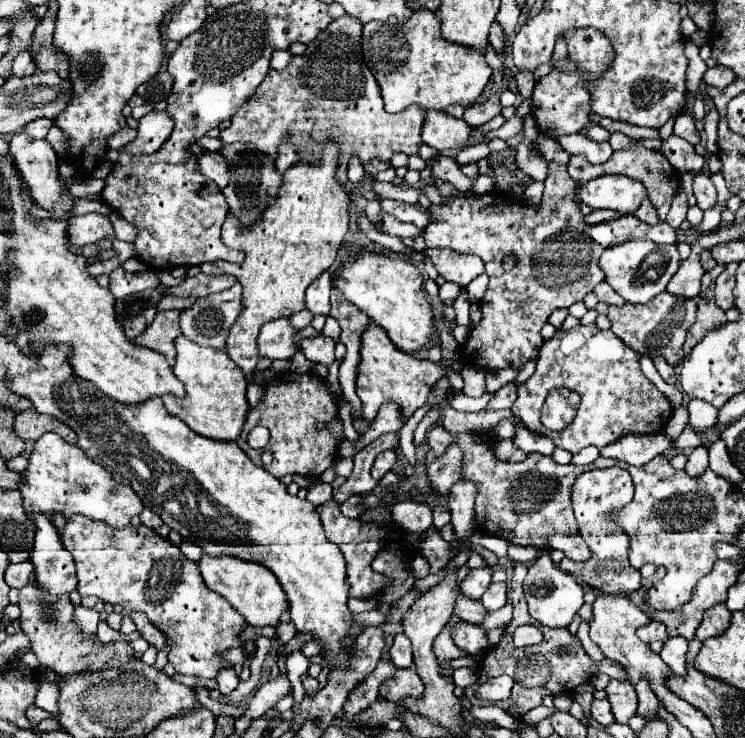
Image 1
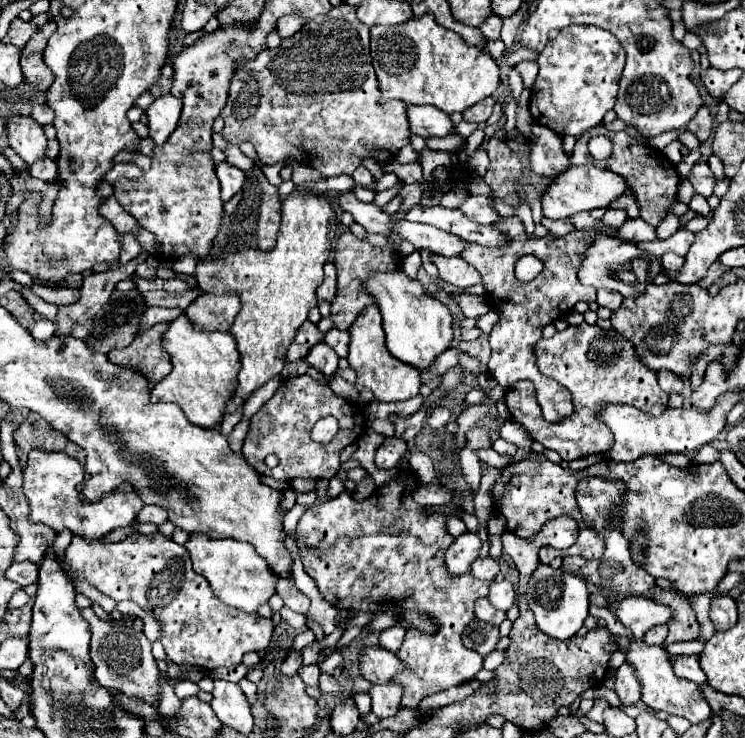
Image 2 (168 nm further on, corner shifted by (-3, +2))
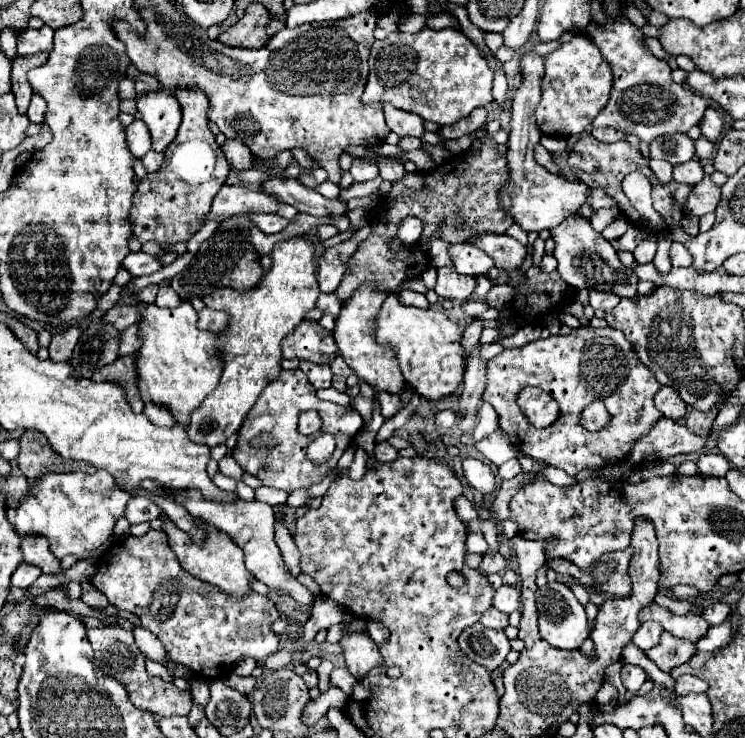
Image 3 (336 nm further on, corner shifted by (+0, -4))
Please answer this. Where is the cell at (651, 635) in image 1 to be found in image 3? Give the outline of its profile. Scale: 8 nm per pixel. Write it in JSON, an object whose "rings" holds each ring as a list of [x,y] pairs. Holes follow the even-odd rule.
{"rings":[[[642,622],[640,628],[636,630],[632,642],[640,650],[648,650],[648,648],[656,646],[656,642],[660,640],[660,634],[662,634],[662,626],[658,622]]]}

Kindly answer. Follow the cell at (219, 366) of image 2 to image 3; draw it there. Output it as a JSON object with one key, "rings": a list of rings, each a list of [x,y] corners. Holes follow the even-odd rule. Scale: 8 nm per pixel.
{"rings":[[[124,288],[116,306],[138,306],[138,338],[142,340],[142,348],[138,350],[136,372],[142,400],[166,404],[172,416],[186,424],[192,410],[216,388],[220,380],[220,360],[216,360],[214,348],[218,336],[196,328],[198,314],[186,300],[182,300],[176,308],[158,308],[152,304],[144,306],[136,298],[136,290]]]}

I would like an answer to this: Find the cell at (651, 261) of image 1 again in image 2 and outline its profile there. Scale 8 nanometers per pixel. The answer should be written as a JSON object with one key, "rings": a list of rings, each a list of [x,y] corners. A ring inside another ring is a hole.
{"rings":[[[595,236],[585,260],[579,268],[579,282],[593,288],[609,288],[625,298],[637,298],[645,292],[647,284],[653,282],[655,274],[663,270],[661,260],[651,260],[635,242],[625,242],[613,236]]]}

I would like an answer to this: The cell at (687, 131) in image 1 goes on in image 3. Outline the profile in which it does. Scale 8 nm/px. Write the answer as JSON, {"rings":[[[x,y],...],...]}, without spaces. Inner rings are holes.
{"rings":[[[708,108],[700,122],[700,130],[702,130],[702,136],[706,136],[710,142],[716,142],[720,138],[720,134],[724,132],[724,120],[722,120],[720,112],[714,108]]]}

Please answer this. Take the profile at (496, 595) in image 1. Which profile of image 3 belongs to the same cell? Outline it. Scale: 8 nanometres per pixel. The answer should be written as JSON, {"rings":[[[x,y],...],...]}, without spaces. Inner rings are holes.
{"rings":[[[502,586],[496,590],[494,596],[494,608],[498,608],[504,614],[512,614],[520,608],[520,592],[514,586]]]}

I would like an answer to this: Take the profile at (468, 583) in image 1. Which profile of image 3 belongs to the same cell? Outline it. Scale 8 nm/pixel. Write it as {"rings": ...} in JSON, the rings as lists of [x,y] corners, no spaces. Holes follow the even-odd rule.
{"rings":[[[486,552],[482,566],[480,566],[486,574],[494,574],[494,572],[502,572],[506,568],[506,558],[500,552]]]}

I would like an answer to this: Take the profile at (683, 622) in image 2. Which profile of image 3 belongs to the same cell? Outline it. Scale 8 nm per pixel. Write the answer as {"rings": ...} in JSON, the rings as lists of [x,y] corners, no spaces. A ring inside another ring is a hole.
{"rings":[[[664,636],[660,638],[658,646],[650,648],[644,652],[660,670],[664,672],[672,672],[676,666],[688,662],[694,654],[696,654],[696,644],[692,642],[684,642],[680,638],[672,638],[672,636]]]}

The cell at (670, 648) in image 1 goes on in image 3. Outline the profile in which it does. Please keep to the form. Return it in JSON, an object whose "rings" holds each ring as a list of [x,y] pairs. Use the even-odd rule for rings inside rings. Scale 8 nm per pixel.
{"rings":[[[684,674],[684,676],[678,676],[676,678],[676,694],[680,696],[686,696],[686,694],[700,694],[700,692],[706,692],[708,690],[708,684],[704,680],[700,680],[698,676],[692,676],[692,674]]]}

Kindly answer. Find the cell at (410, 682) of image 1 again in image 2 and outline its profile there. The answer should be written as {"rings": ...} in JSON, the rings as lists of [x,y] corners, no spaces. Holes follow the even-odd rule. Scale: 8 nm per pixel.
{"rings":[[[381,646],[367,648],[359,658],[359,662],[361,662],[361,676],[373,684],[391,684],[393,676],[407,668],[395,654],[383,650]]]}

